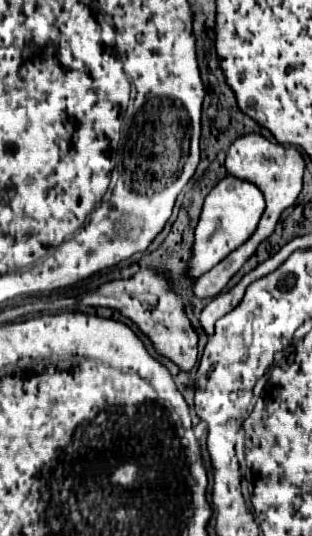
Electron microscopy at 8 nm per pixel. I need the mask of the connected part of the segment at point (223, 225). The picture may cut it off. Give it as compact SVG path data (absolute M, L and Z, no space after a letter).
M226 176L224 180L220 180L204 200L200 222L196 226L190 276L194 278L202 276L212 266L216 266L222 258L226 258L232 250L242 246L254 234L262 214L264 214L264 196L254 184L246 180L238 180L234 176Z

